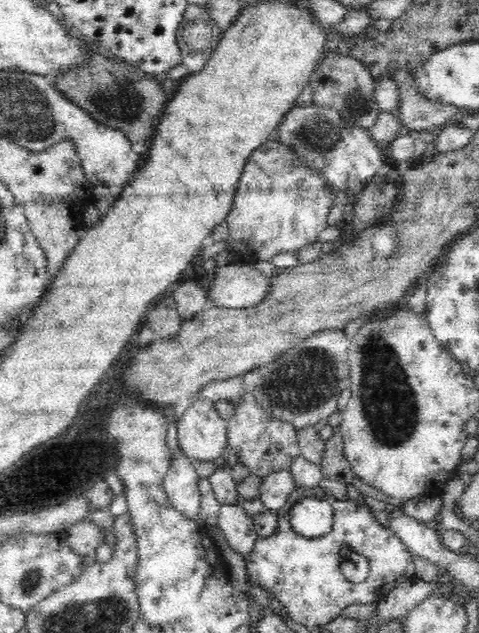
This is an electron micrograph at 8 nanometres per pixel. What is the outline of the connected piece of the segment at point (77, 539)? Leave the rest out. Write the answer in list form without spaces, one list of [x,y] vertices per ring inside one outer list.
[[[82,519],[66,530],[64,536],[72,552],[81,557],[92,555],[105,542],[104,532],[96,524]]]

